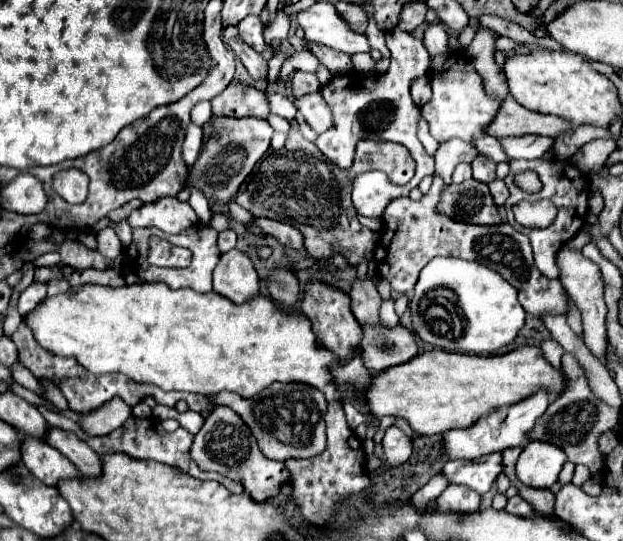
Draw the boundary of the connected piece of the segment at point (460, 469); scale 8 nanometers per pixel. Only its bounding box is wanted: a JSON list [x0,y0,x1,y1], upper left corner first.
[444,453,502,495]

